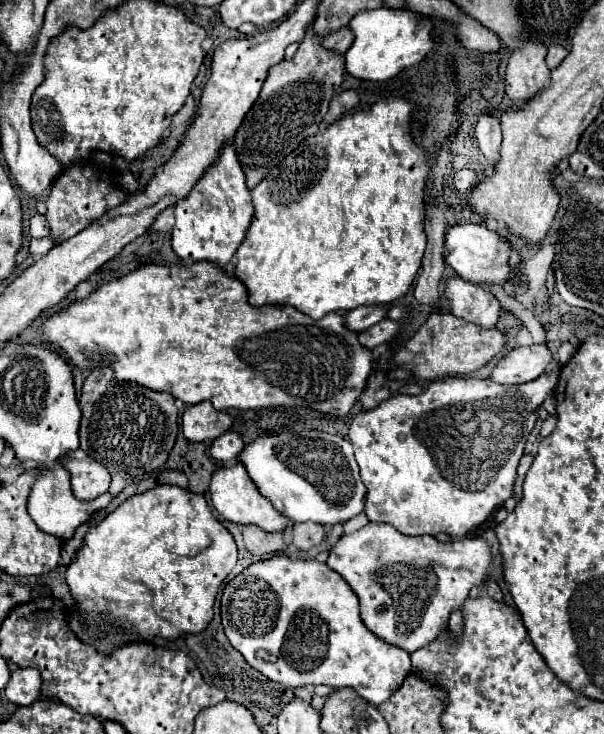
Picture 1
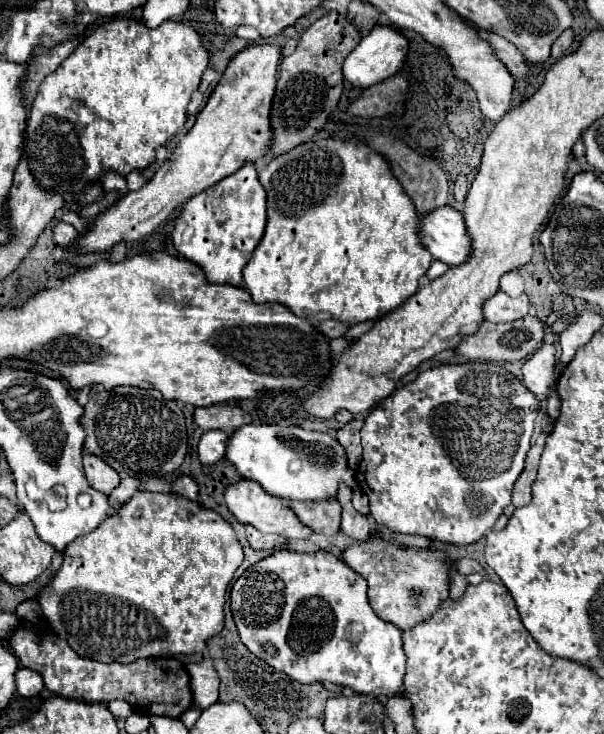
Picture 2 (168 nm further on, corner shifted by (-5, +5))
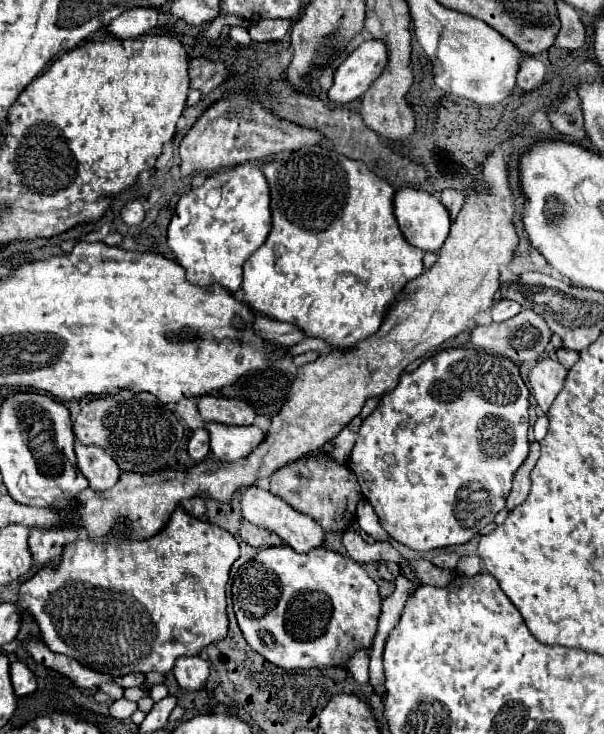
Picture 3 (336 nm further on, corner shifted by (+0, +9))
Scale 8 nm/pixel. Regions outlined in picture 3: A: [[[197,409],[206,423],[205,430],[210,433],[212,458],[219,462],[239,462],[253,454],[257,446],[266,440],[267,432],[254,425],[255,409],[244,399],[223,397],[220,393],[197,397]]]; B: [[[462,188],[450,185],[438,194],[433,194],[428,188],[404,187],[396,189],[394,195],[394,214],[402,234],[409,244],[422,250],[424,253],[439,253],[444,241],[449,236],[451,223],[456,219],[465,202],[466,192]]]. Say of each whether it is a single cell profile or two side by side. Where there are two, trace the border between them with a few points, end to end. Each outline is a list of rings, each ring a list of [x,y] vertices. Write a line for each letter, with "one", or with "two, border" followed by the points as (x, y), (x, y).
A: two, border (207, 423), (214, 421), (227, 425), (253, 424)
B: two, border (439, 196), (438, 199), (453, 220)

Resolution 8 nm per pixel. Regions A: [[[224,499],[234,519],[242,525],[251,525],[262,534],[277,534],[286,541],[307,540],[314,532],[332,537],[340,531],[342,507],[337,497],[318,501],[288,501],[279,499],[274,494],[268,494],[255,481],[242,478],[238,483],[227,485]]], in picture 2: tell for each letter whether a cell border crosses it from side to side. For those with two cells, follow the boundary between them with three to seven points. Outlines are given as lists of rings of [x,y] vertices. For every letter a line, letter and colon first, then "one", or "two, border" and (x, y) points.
A: two, border (285, 503), (298, 518), (313, 532)

